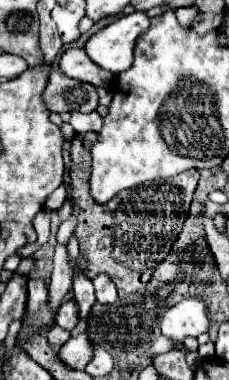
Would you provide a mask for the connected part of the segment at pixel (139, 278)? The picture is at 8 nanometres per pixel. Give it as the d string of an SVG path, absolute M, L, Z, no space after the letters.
M95 132L77 134L71 142L71 192L73 214L79 218L75 236L79 238L81 252L89 258L89 278L105 272L115 282L121 298L139 292L147 286L155 266L165 260L181 226L187 218L193 192L199 182L197 170L181 172L157 184L141 184L117 194L109 204L97 204L89 192L91 176L91 146Z

